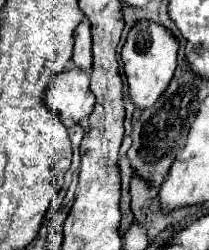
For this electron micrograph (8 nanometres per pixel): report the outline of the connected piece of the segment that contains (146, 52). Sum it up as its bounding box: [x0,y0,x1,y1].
[120,19,178,109]

